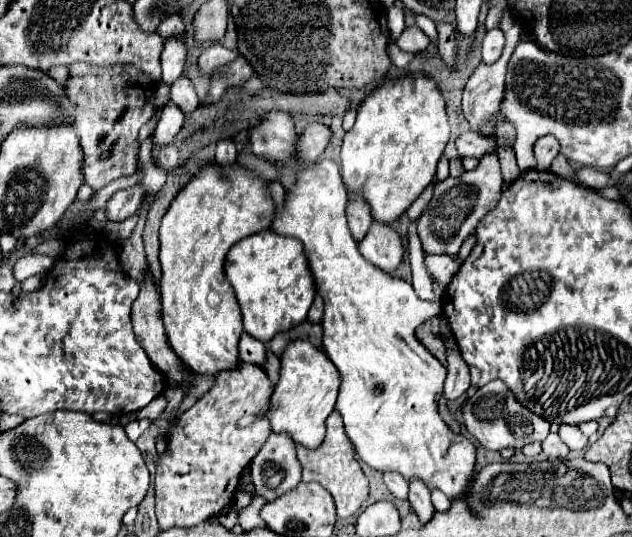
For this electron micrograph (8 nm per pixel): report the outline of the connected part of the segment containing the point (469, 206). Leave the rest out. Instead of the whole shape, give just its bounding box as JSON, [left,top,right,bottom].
[418,120,514,254]

